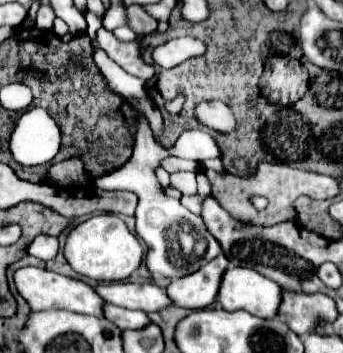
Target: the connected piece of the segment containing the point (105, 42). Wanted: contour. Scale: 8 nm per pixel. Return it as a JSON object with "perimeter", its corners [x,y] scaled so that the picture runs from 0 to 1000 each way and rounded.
{"perimeter":[[[292,79],[280,91],[280,102],[286,102],[286,125],[367,204],[417,227],[431,227],[449,215],[449,190],[420,176],[411,164],[408,113],[414,113],[414,102],[397,102],[379,119],[356,119],[327,91],[315,91],[309,79]]]}

